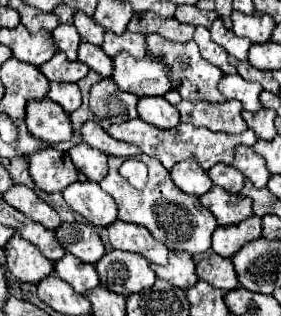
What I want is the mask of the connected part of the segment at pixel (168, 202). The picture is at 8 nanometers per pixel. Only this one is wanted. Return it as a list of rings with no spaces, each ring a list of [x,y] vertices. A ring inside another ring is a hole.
[[[140,154],[138,158],[148,166],[148,182],[142,190],[132,188],[118,174],[118,168],[124,162],[124,158],[108,158],[110,172],[100,182],[100,186],[102,186],[102,190],[106,190],[116,200],[118,218],[124,220],[124,222],[134,222],[134,224],[148,228],[148,232],[158,242],[162,242],[168,250],[182,250],[182,252],[188,252],[188,254],[206,252],[210,248],[210,236],[212,236],[214,228],[218,226],[218,222],[214,220],[214,214],[200,204],[198,196],[190,196],[190,194],[180,192],[176,188],[176,184],[172,182],[170,172],[166,168],[162,168],[160,160],[146,156],[146,154]]]

